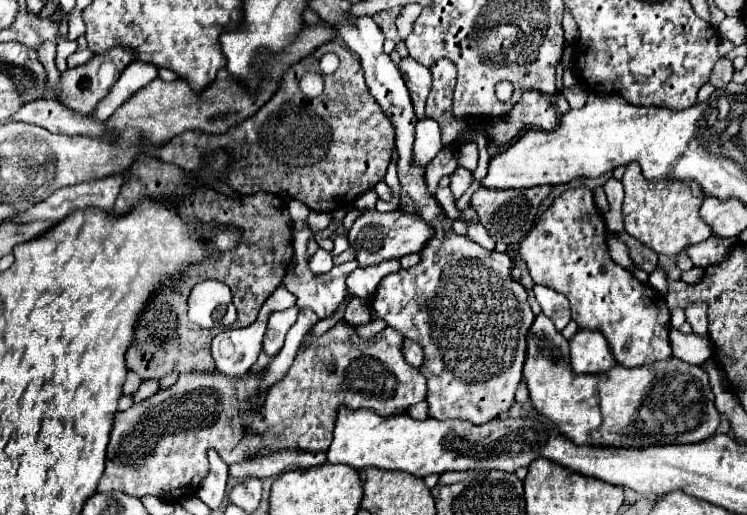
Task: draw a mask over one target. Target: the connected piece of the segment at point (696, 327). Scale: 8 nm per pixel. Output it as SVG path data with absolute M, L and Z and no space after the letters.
M692 302L686 308L686 322L690 322L692 330L700 336L708 336L708 308L704 302Z

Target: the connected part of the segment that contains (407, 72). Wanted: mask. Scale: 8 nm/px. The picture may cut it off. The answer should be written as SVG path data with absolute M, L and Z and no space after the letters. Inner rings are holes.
M410 56L400 58L398 68L400 68L402 76L404 76L404 82L406 82L408 90L410 90L416 118L424 118L426 96L428 96L428 92L430 92L430 88L432 88L432 76L430 76L430 70L428 70L426 66L422 66L420 62L412 60Z

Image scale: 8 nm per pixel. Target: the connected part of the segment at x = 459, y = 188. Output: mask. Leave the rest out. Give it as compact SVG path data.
M458 166L456 172L450 176L450 190L454 192L454 198L460 198L468 190L470 182L472 182L472 172Z

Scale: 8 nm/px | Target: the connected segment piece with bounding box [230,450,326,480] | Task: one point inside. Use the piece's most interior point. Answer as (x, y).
(275, 463)

